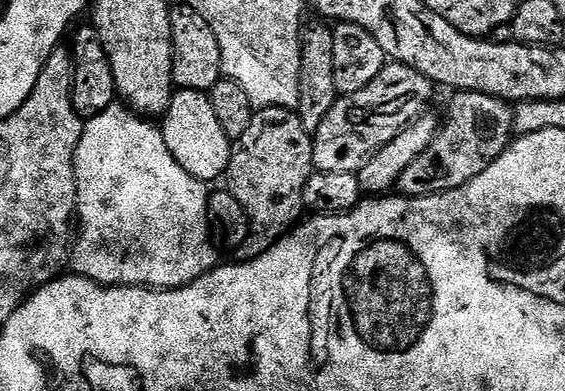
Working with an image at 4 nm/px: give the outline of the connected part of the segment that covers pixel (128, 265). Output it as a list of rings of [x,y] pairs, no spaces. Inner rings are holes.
[[[114,103],[111,107],[107,107],[107,111],[88,118],[85,121],[83,135],[79,139],[79,147],[75,151],[73,166],[77,180],[76,216],[79,218],[79,229],[81,225],[81,234],[78,237],[76,234],[71,245],[72,272],[76,276],[98,281],[100,285],[139,285],[146,289],[181,289],[185,285],[190,285],[195,279],[202,277],[203,274],[208,273],[218,264],[219,258],[217,258],[216,251],[213,250],[215,245],[211,240],[210,186],[206,182],[193,178],[176,162],[175,156],[168,150],[167,143],[164,141],[162,130],[152,120],[134,113],[132,109],[121,103]]]

